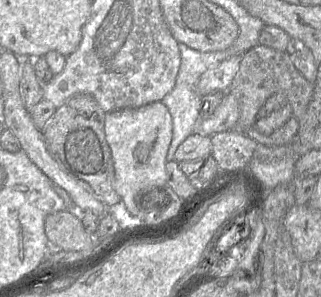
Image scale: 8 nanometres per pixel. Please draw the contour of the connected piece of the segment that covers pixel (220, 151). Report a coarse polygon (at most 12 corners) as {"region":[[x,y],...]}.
{"region":[[242,131],[211,136],[220,170],[247,167],[258,143]]}

